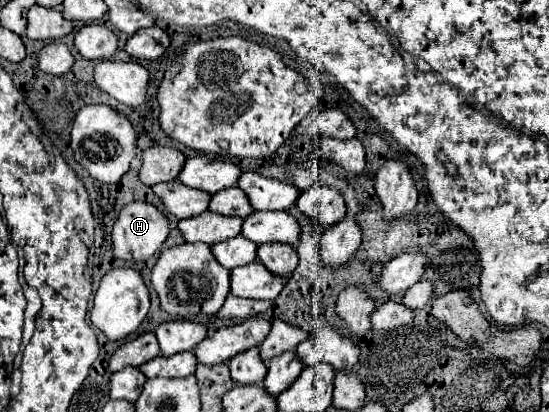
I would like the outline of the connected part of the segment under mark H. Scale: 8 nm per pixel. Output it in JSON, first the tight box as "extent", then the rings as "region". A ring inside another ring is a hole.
{"extent":[113,201,169,261],"region":[[[133,201],[121,209],[119,219],[113,227],[115,257],[123,261],[145,261],[161,249],[167,235],[169,235],[169,219],[153,203]]]}

